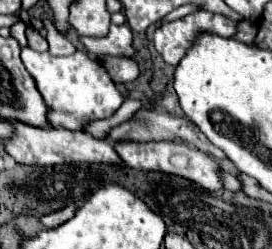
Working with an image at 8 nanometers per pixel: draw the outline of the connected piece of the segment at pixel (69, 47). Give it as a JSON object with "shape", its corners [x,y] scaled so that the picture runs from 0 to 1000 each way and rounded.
{"shape":[[[173,92],[173,165],[180,165],[180,213],[188,221],[276,213],[276,181],[254,157],[232,157],[232,141],[188,92]]]}

